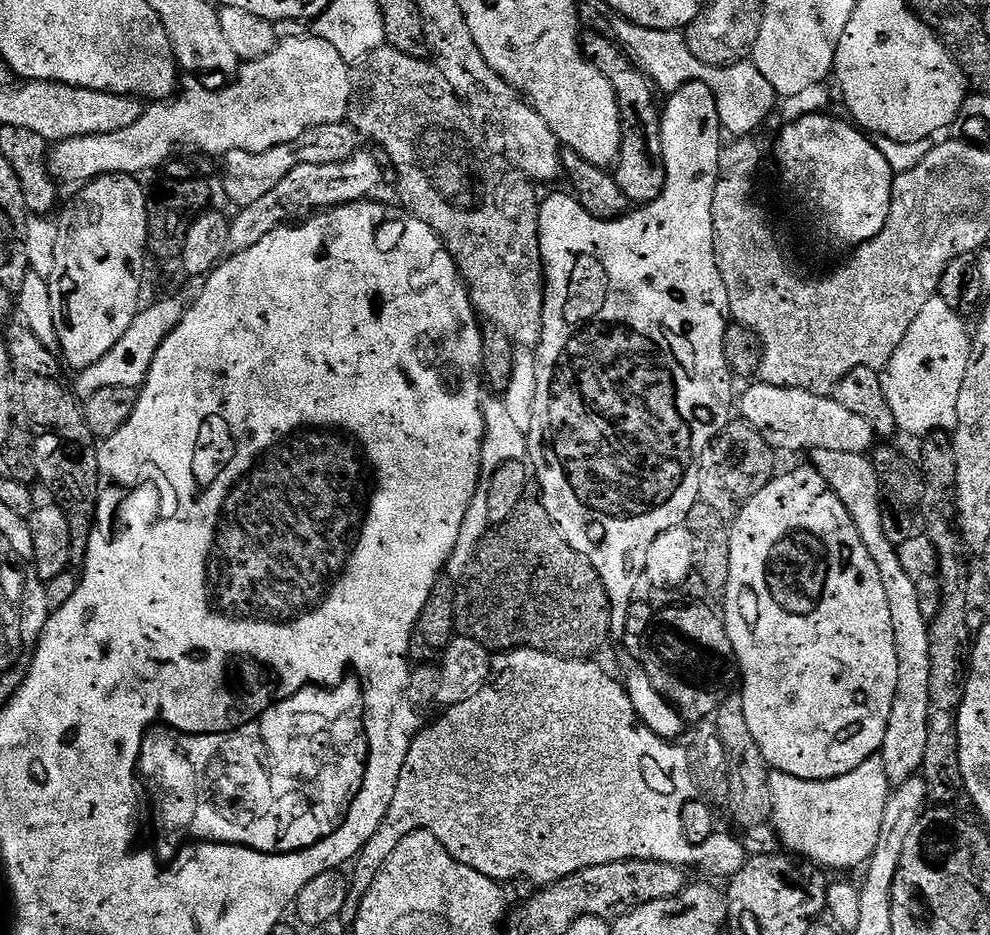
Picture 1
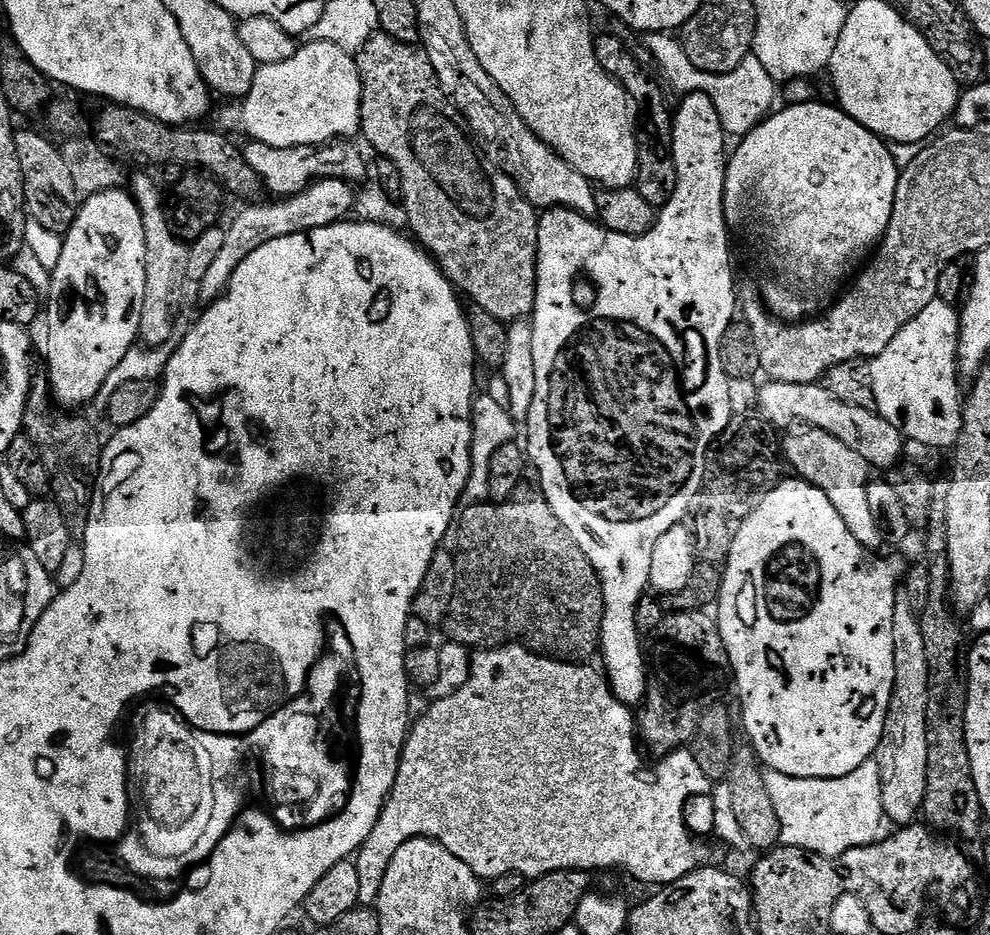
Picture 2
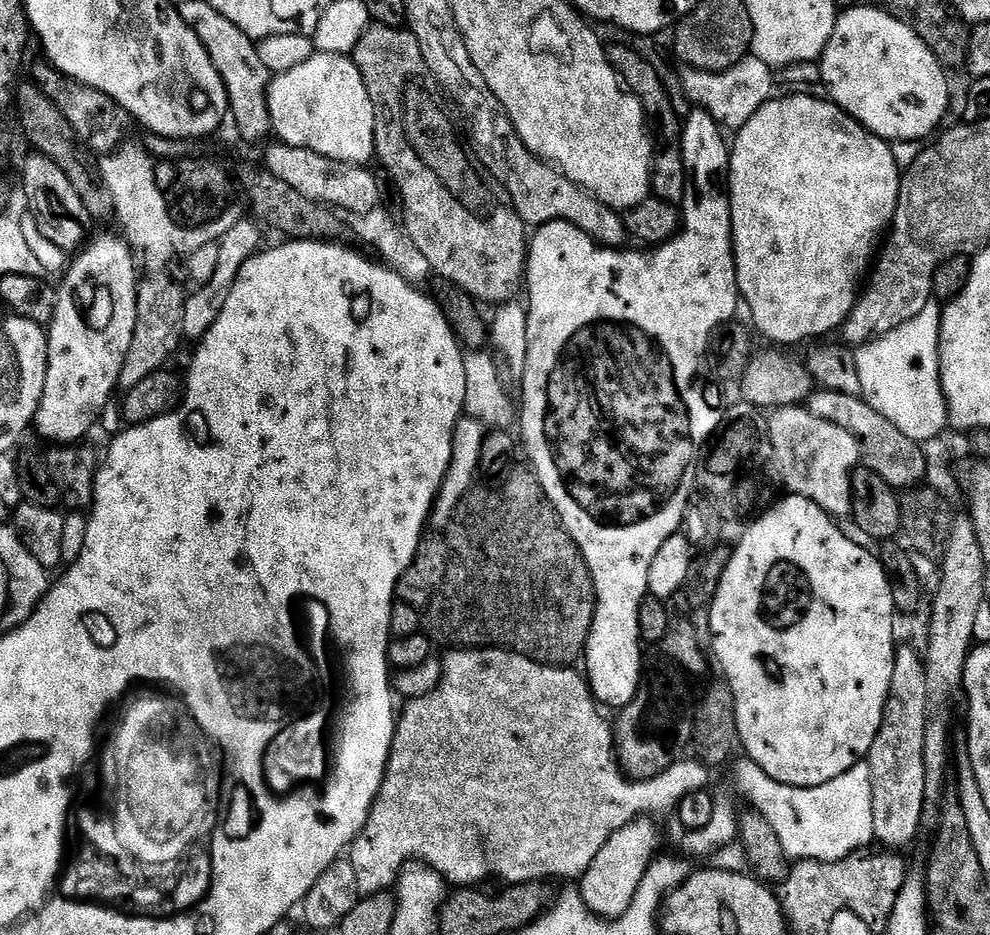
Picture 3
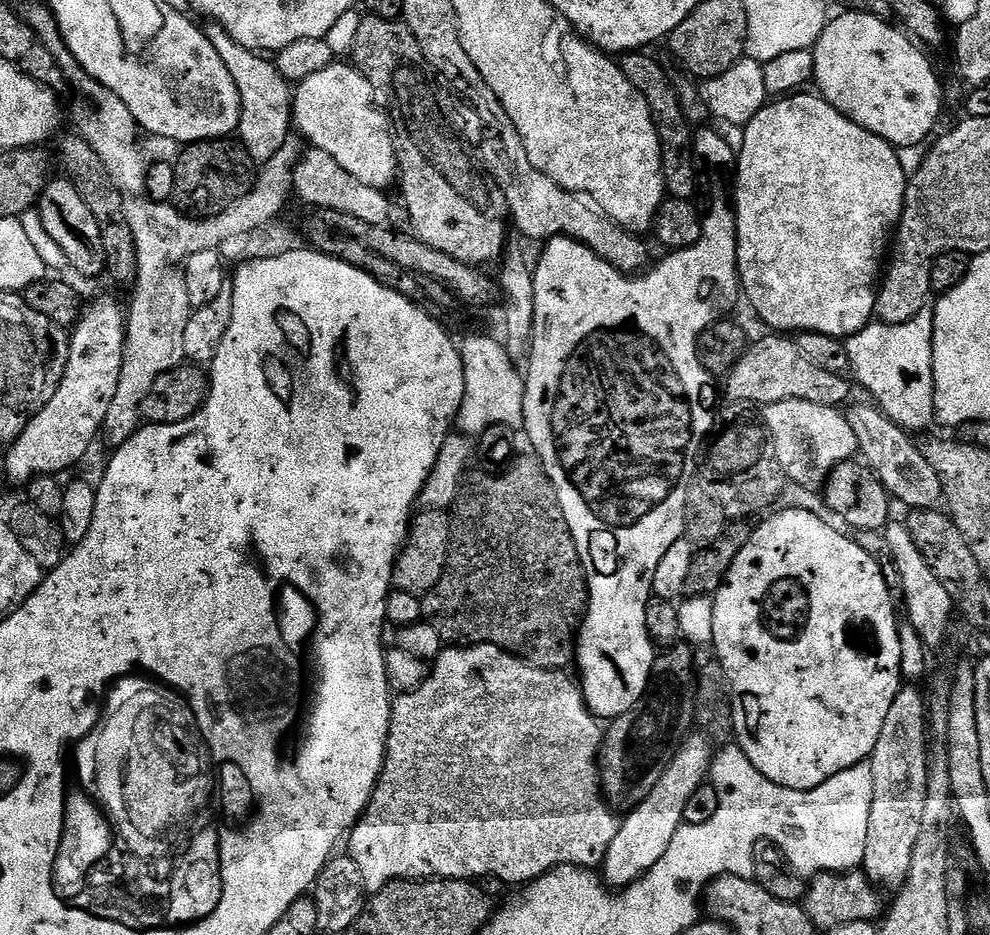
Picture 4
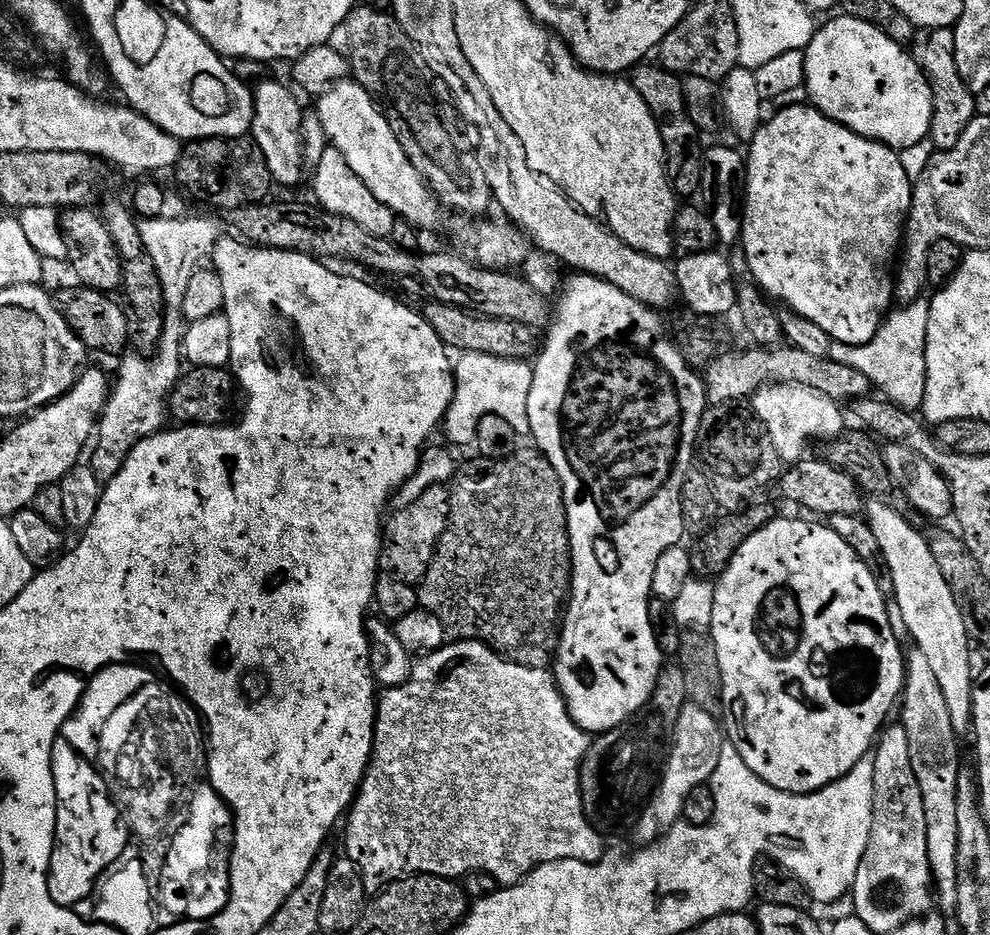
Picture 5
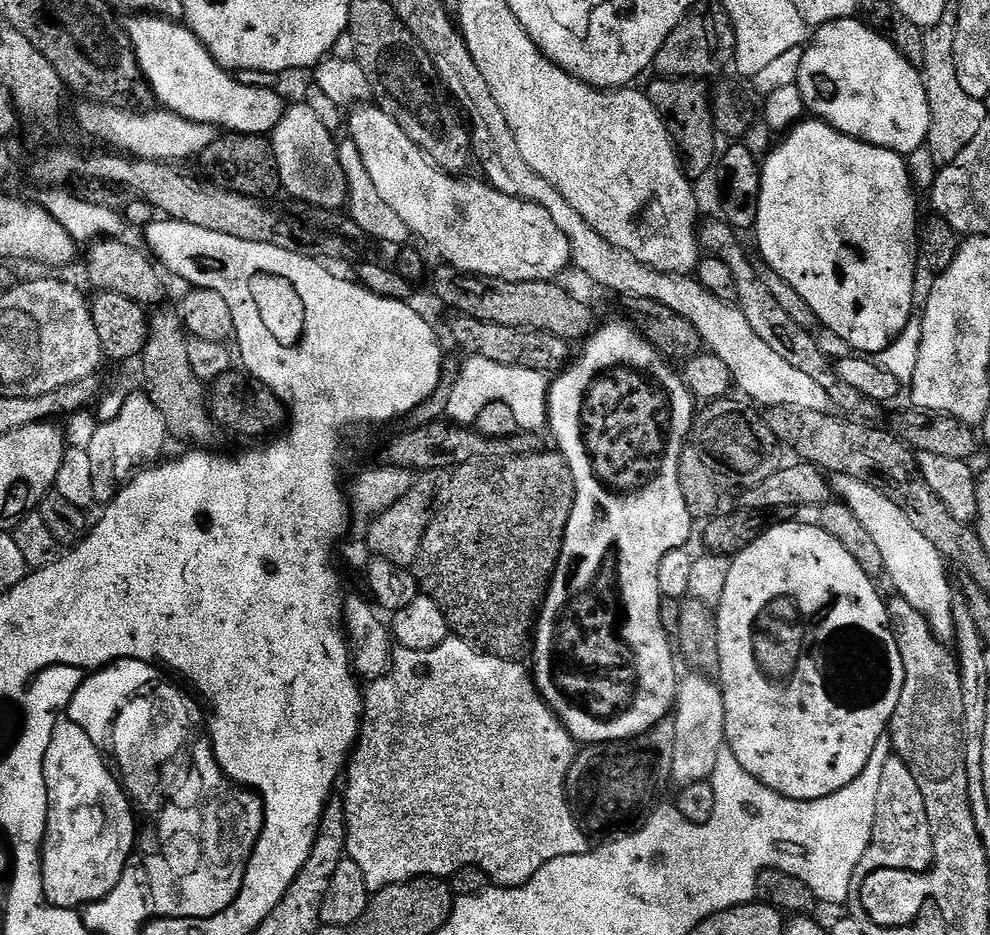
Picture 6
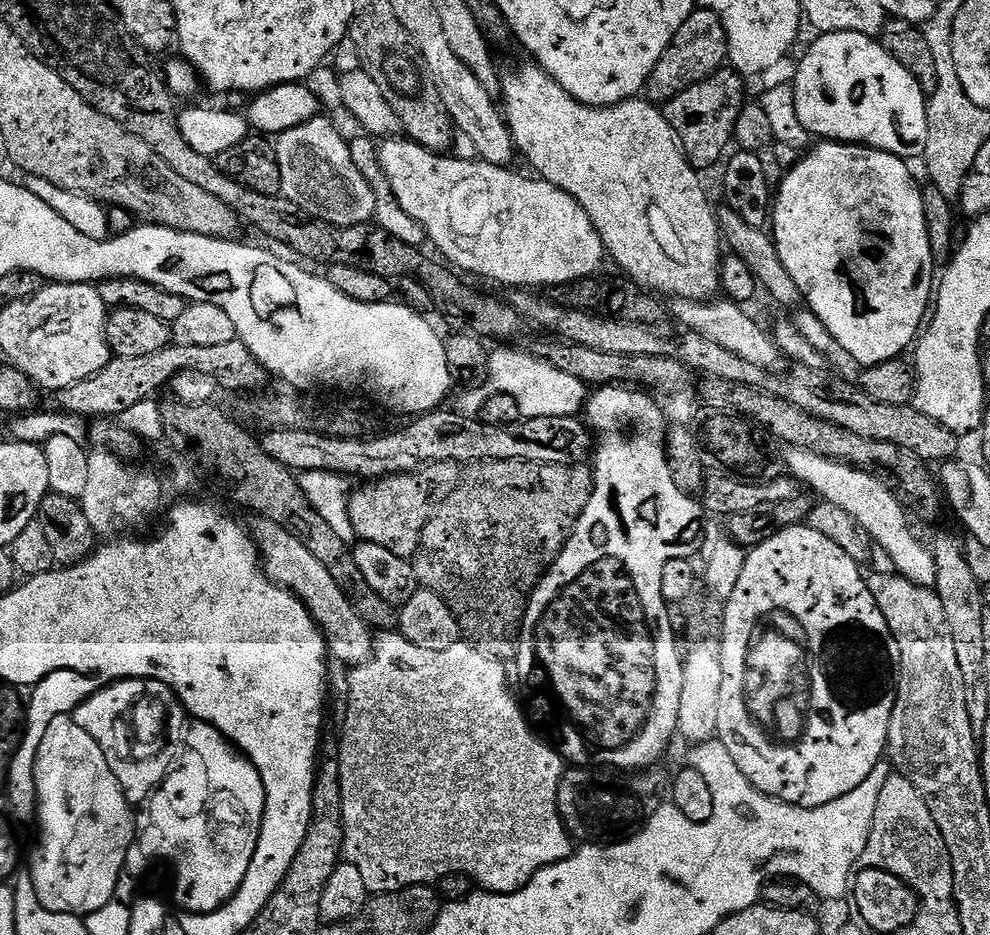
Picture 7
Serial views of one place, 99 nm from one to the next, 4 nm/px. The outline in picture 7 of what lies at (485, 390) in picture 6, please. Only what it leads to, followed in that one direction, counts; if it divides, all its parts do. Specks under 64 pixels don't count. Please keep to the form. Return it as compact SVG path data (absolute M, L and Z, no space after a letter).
M500 346L488 357L486 385L488 390L508 393L518 403L523 419L530 417L576 416L585 407L588 397L587 385L580 379L565 374L543 358L535 358L528 352L515 352L512 346Z

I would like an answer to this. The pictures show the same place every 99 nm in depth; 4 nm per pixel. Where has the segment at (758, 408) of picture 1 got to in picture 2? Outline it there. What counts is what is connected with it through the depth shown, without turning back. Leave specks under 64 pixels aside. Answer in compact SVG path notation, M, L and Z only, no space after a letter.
M775 382L765 383L765 388L760 392L760 408L765 420L773 429L791 430L797 426L805 428L817 428L818 430L826 430L826 434L834 434L834 438L838 438L838 442L846 442L846 446L850 446L850 450L854 450L854 454L862 454L862 458L866 458L866 462L873 469L884 468L883 470L891 470L901 463L900 455L904 452L906 441L900 435L898 429L890 426L890 422L886 422L886 418L882 418L877 411L862 410L858 406L846 406L846 402L842 402L838 398L834 398L834 394L830 394L830 390L824 387L823 383L815 384L777 384Z

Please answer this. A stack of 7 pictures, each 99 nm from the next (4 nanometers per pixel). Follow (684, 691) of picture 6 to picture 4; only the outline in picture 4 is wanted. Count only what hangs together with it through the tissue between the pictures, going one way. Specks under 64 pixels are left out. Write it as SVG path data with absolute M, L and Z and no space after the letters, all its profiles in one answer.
M689 735L676 749L676 755L668 764L668 769L662 774L662 778L658 778L648 797L619 821L602 865L602 879L609 889L627 888L646 875L654 862L658 862L658 858L666 854L670 838L674 838L674 834L684 823L686 798L690 798L690 794L694 794L694 790L698 790L698 786L709 779L714 748L707 736L695 735Z

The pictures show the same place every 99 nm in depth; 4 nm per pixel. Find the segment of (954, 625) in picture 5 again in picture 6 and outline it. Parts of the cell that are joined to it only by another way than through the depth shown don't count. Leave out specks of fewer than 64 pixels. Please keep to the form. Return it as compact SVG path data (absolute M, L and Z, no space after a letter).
M832 476L830 483L833 493L853 512L870 537L874 538L882 554L887 579L892 579L896 587L895 595L908 602L926 620L928 629L937 640L951 641L955 631L952 618L954 593L950 590L949 569L944 557L938 550L934 550L927 538L922 538L922 534L914 530L914 526L910 526L906 514L902 514L902 510L874 486L866 486L866 482L858 482L858 478L849 476Z

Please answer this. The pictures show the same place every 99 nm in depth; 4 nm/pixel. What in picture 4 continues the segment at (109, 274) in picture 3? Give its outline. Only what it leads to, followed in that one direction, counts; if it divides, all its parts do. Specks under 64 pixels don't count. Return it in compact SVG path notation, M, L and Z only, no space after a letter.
M100 296L92 305L81 311L74 327L72 337L66 340L66 359L64 373L60 383L56 385L56 393L45 402L44 407L29 420L23 434L12 441L7 449L7 479L12 484L27 485L35 476L51 476L61 474L72 468L88 452L88 447L101 435L104 419L110 410L110 402L114 402L114 394L118 390L118 378L122 374L124 361L124 333L126 331L126 312L119 308L108 296Z

